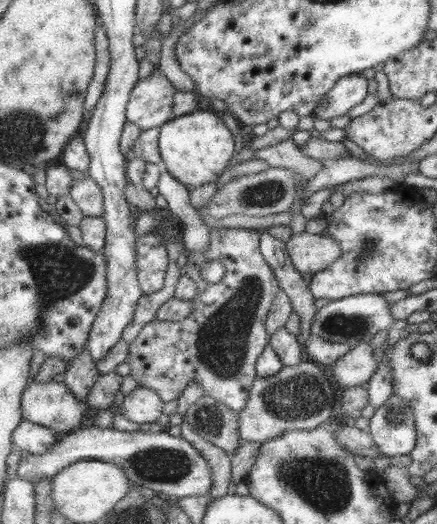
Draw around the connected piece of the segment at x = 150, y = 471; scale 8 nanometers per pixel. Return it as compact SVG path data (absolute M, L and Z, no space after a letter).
M82 425L79 429L61 434L54 445L41 455L29 455L20 459L16 476L29 482L51 480L61 469L78 460L93 459L117 465L129 483L157 492L158 495L177 499L190 496L205 496L211 489L212 472L207 461L187 442L172 437L164 428L159 433L125 433L115 429Z

